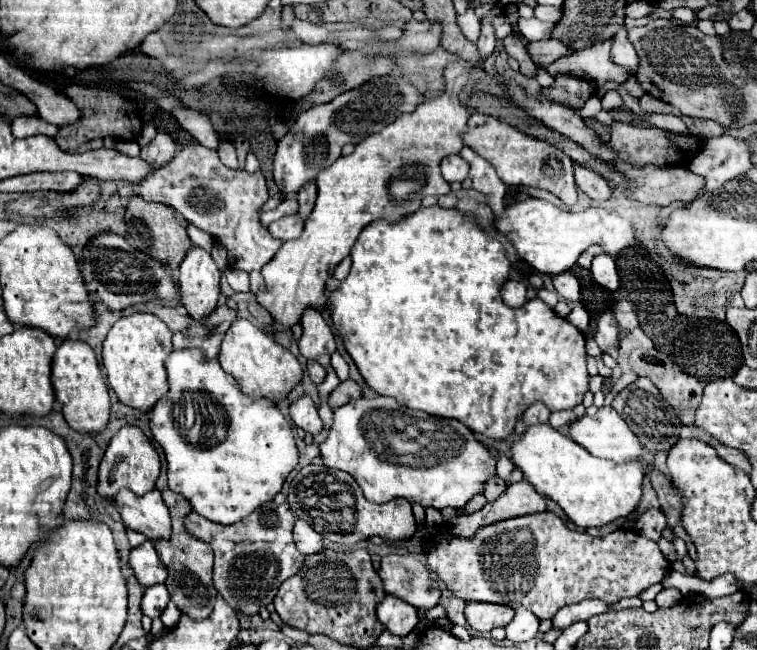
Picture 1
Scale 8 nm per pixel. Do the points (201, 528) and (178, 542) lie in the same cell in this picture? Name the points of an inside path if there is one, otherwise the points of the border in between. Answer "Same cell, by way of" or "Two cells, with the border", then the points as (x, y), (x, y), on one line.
Two cells, with the border (193, 511), (186, 516), (184, 524), (191, 535), (207, 542), (207, 545), (210, 545), (214, 551), (213, 583), (218, 594)

